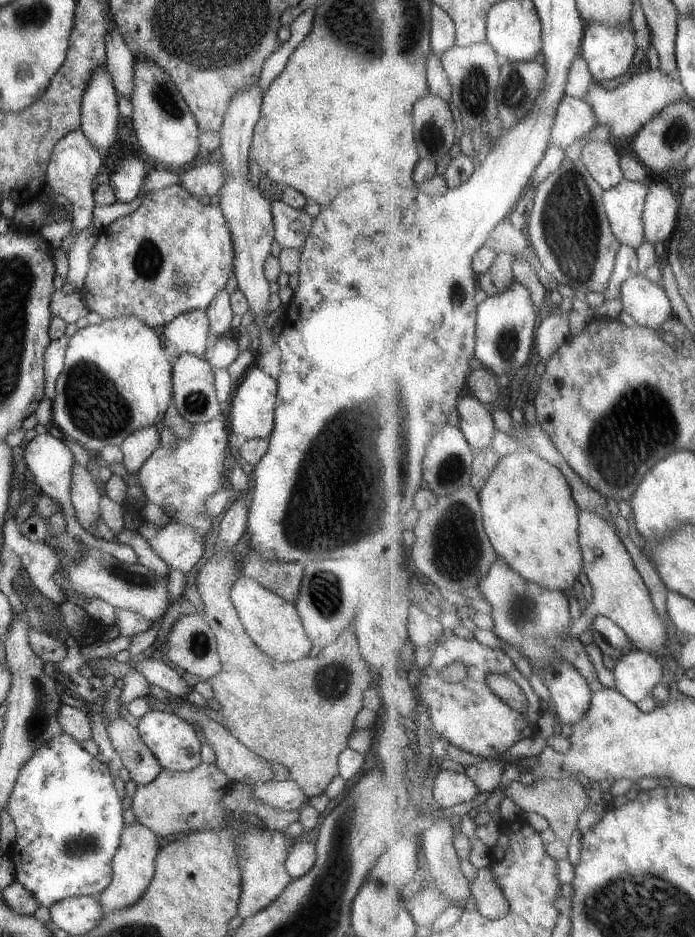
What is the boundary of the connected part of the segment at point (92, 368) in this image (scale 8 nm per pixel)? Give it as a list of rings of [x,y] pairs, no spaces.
[[[121,315],[112,319],[102,319],[100,324],[87,324],[83,328],[77,329],[73,336],[68,338],[66,351],[64,352],[63,368],[57,375],[56,383],[54,384],[54,395],[51,400],[51,422],[63,434],[63,438],[77,441],[78,446],[85,449],[89,455],[96,457],[97,453],[104,446],[119,446],[134,430],[143,428],[144,426],[155,425],[156,422],[161,421],[165,408],[167,408],[167,405],[172,400],[172,367],[165,357],[164,345],[165,343],[163,342],[161,335],[157,335],[150,326],[142,323],[136,316],[131,315]]]

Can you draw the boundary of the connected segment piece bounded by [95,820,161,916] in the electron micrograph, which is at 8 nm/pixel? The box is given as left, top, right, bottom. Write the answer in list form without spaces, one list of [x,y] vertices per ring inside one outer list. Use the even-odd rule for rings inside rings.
[[[136,820],[132,823],[124,823],[117,850],[111,859],[112,879],[100,892],[99,898],[95,898],[101,905],[104,916],[109,911],[116,911],[132,905],[145,892],[153,876],[154,860],[160,848],[157,843],[157,835],[145,825]]]

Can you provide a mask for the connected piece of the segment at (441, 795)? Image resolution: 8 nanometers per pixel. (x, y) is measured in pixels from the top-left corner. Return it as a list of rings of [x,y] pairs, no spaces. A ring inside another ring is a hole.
[[[440,770],[433,781],[432,794],[426,800],[440,807],[471,802],[479,794],[476,784],[464,773]]]

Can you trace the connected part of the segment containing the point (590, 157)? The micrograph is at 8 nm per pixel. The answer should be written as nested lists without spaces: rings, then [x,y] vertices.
[[[611,141],[588,142],[579,158],[604,191],[615,188],[624,179],[621,150]]]

